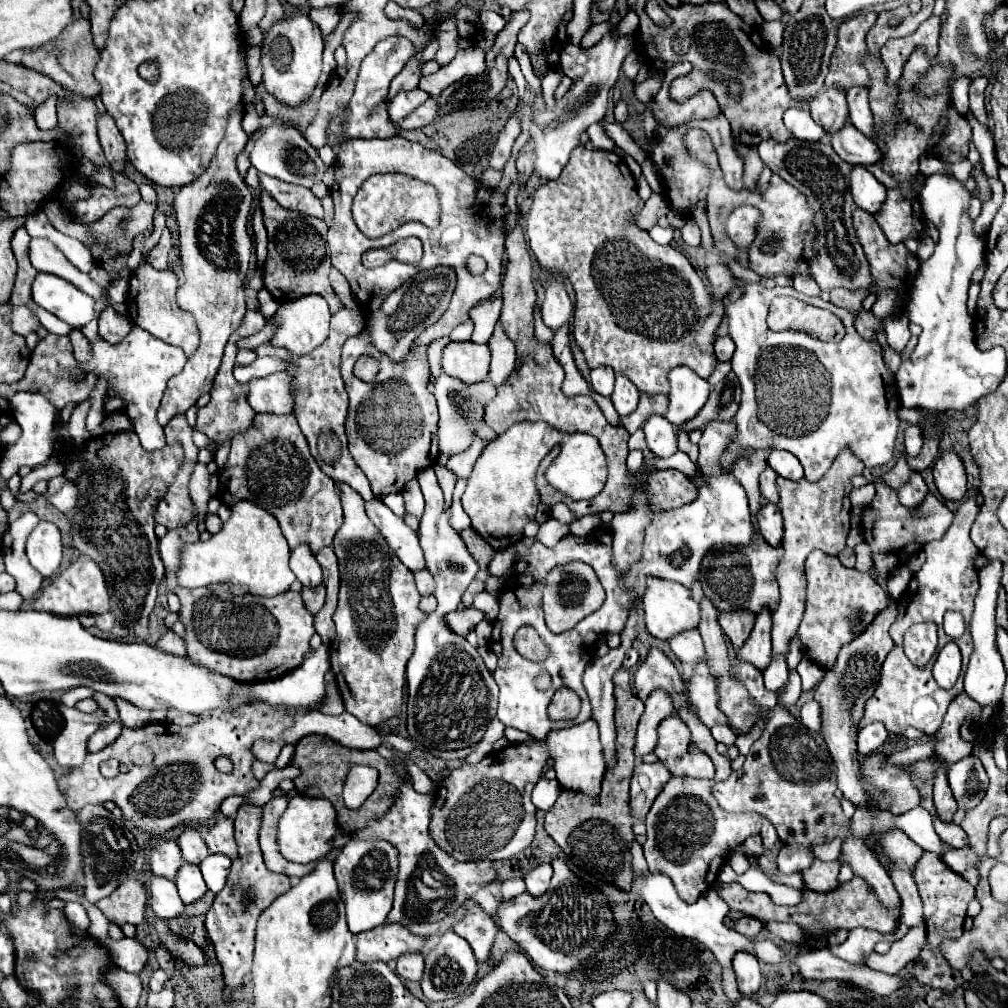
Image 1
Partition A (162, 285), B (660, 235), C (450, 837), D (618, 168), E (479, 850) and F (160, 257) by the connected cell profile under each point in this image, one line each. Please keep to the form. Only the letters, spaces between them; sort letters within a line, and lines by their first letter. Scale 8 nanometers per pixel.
A
B
C E
D
F

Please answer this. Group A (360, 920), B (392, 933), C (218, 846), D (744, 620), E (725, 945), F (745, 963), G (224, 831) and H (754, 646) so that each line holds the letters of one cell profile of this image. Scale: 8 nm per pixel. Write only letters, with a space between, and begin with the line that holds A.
A
B
C G
D
E
F
H

